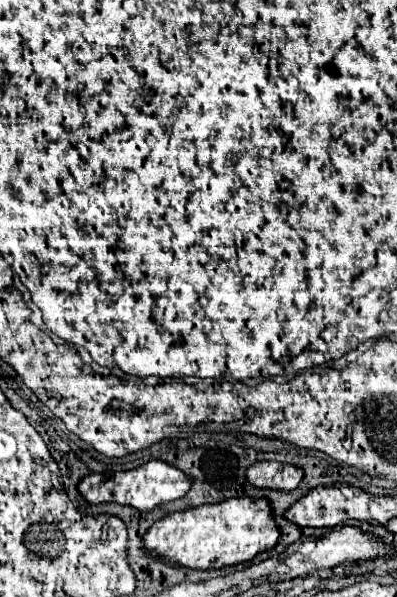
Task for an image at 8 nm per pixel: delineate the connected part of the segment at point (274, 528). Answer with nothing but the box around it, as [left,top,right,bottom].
[143,497,281,569]

